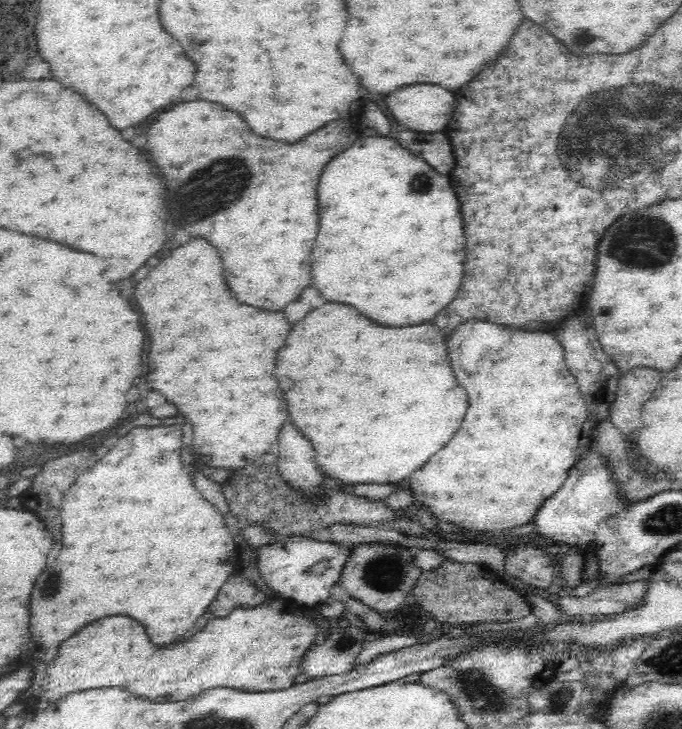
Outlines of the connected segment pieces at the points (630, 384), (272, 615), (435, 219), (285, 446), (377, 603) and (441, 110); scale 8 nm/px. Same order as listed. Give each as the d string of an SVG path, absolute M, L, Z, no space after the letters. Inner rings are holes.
M632 368L618 380L609 420L625 439L640 426L642 406L650 400L660 378L662 374L652 368Z
M272 598L265 600L266 602L252 609L238 608L224 620L218 618L208 622L202 632L171 648L150 644L142 626L130 622L130 618L114 616L104 618L102 622L94 622L60 644L56 656L49 663L40 702L50 704L58 702L58 698L64 698L68 694L110 686L124 688L134 696L142 696L152 702L180 702L214 688L233 688L246 693L290 688L297 684L294 679L301 673L302 658L314 646L319 633L298 604Z
M382 136L362 138L362 140L356 140L344 152L340 152L338 156L334 156L326 164L320 184L318 184L318 216L320 216L320 232L314 242L314 252L312 252L312 284L328 302L350 304L352 308L356 308L362 316L370 318L372 322L398 328L398 326L408 326L410 322L420 324L424 320L430 320L434 314L438 314L444 306L448 306L454 300L454 294L458 292L458 282L462 278L462 258L464 258L462 218L460 218L456 194L450 188L450 178L446 180L446 176L430 168L422 158L410 154L410 150L402 148L396 140L382 138Z
M288 418L284 422L284 426L280 428L280 436L278 436L278 444L280 444L280 452L278 448L274 448L277 454L278 471L284 477L290 479L290 483L294 486L304 487L306 491L314 490L315 486L322 485L324 480L318 474L318 468L314 464L314 454L312 454L312 446L310 442L300 434L300 430L292 424L292 420Z
M374 542L351 545L352 556L348 558L337 582L348 592L350 598L359 600L374 612L393 613L411 592L422 570L411 564L411 548L396 548L393 544Z
M414 84L390 94L386 106L398 124L430 134L446 128L456 100L454 94L442 86Z

